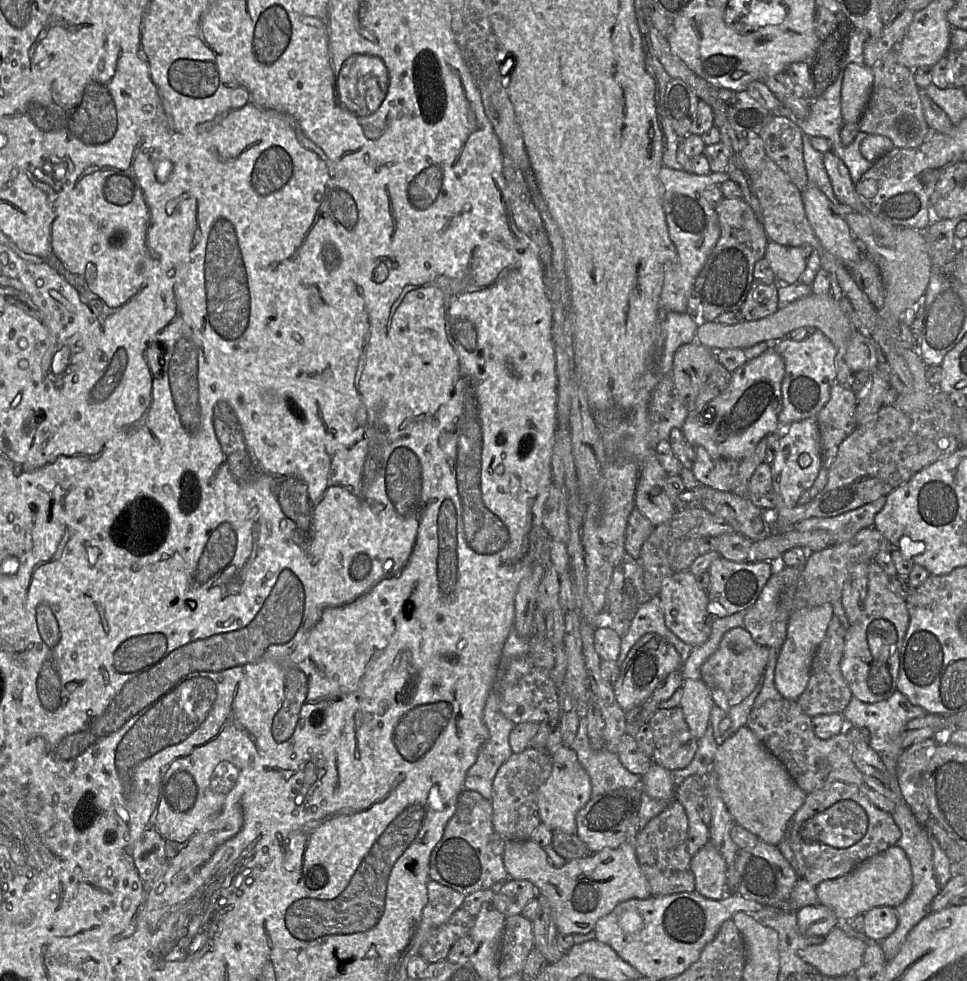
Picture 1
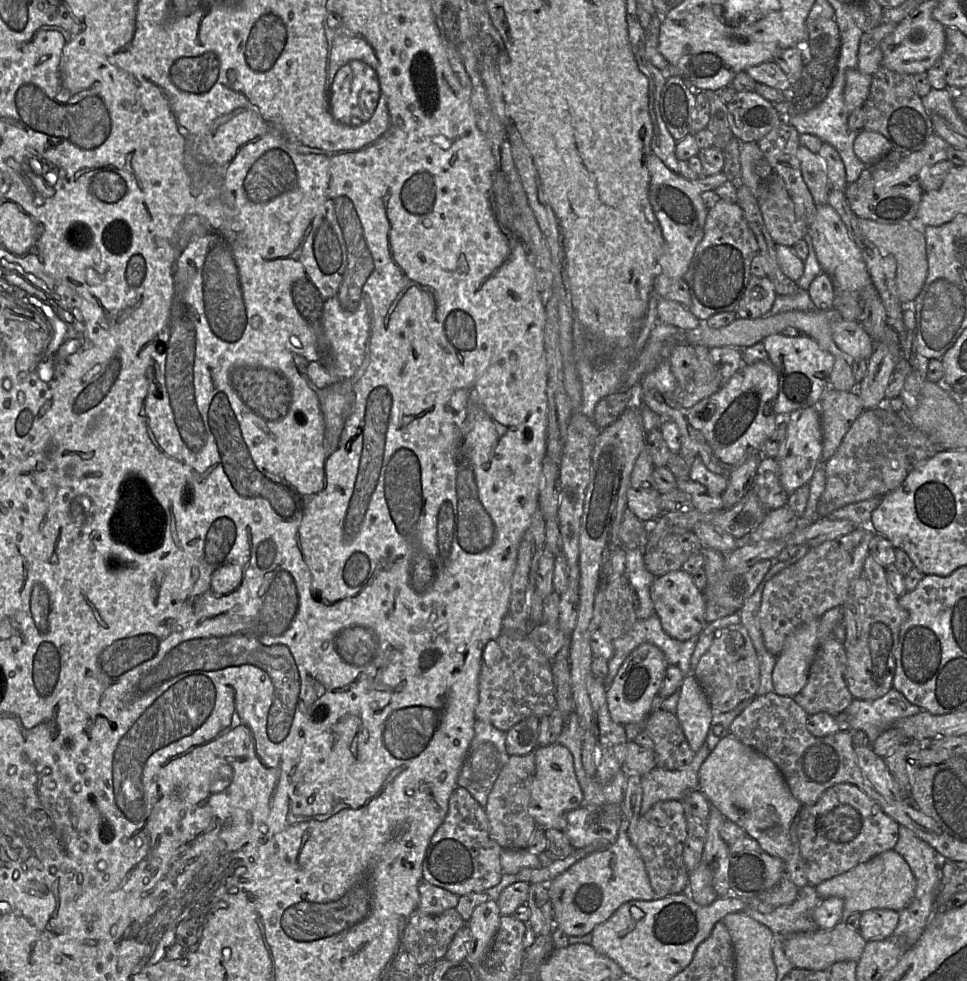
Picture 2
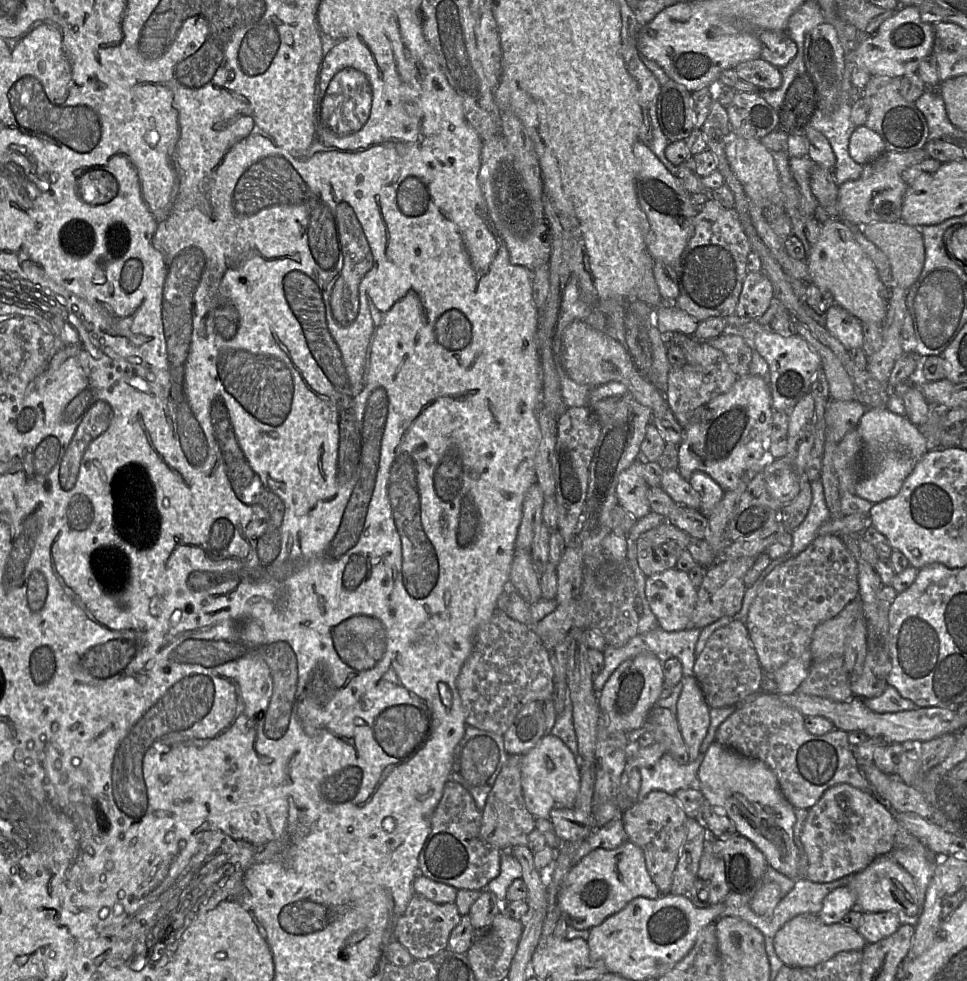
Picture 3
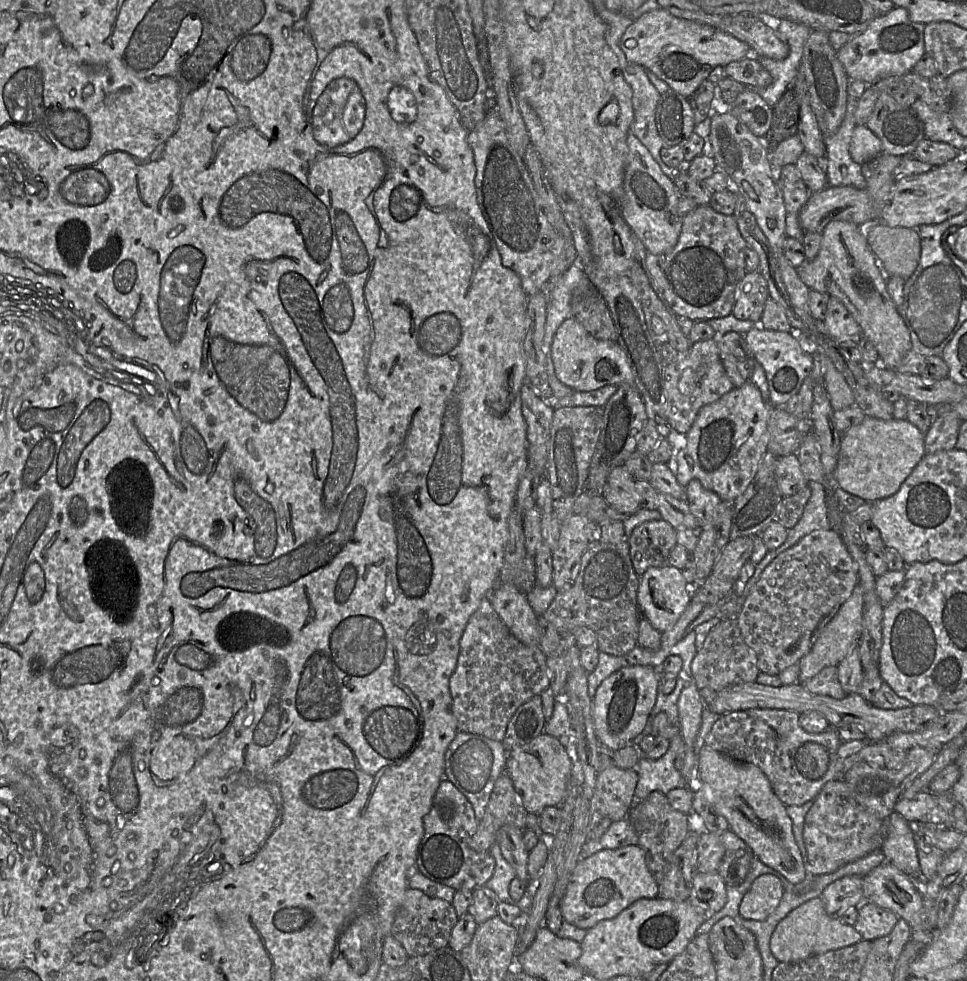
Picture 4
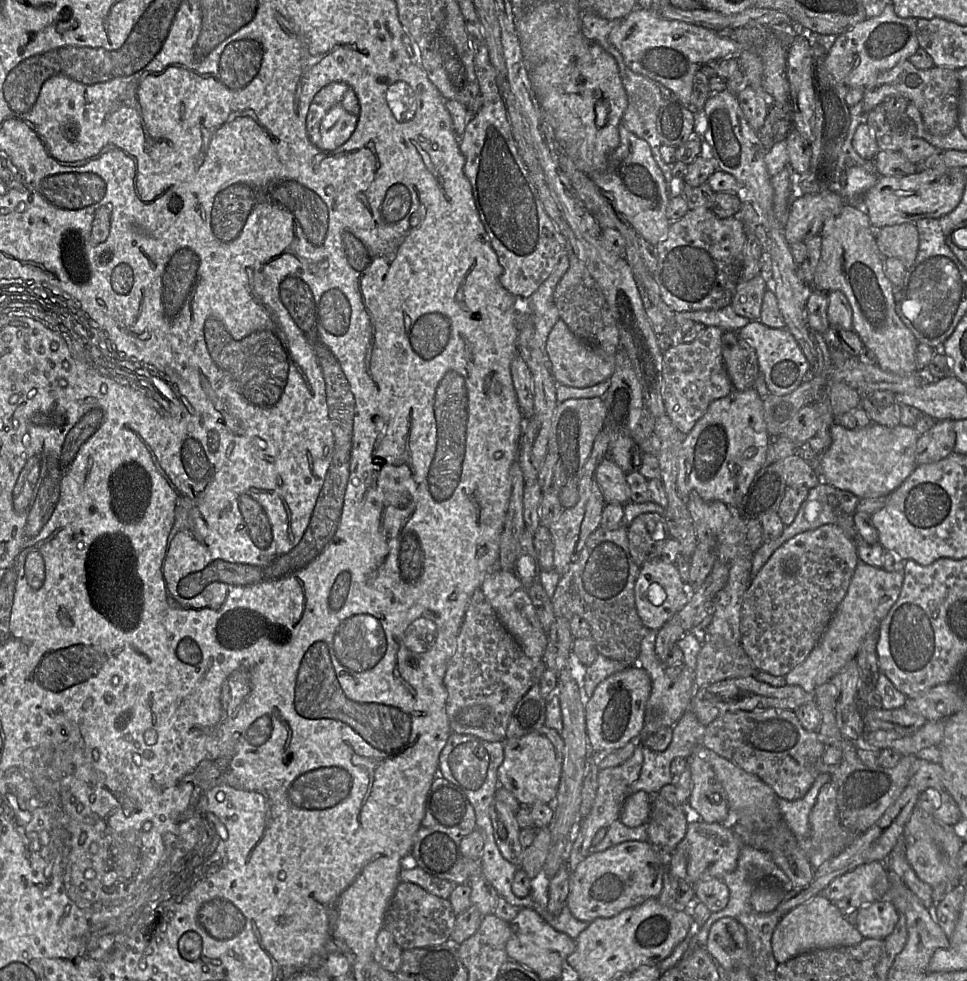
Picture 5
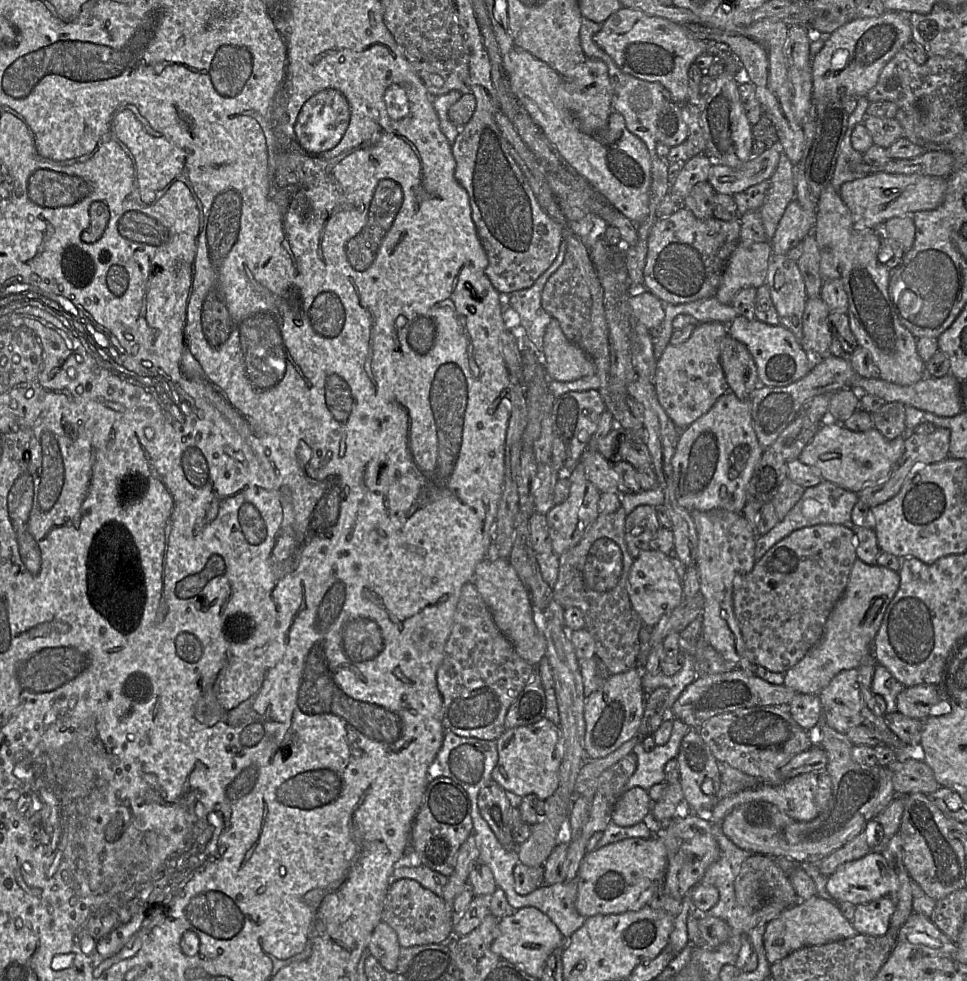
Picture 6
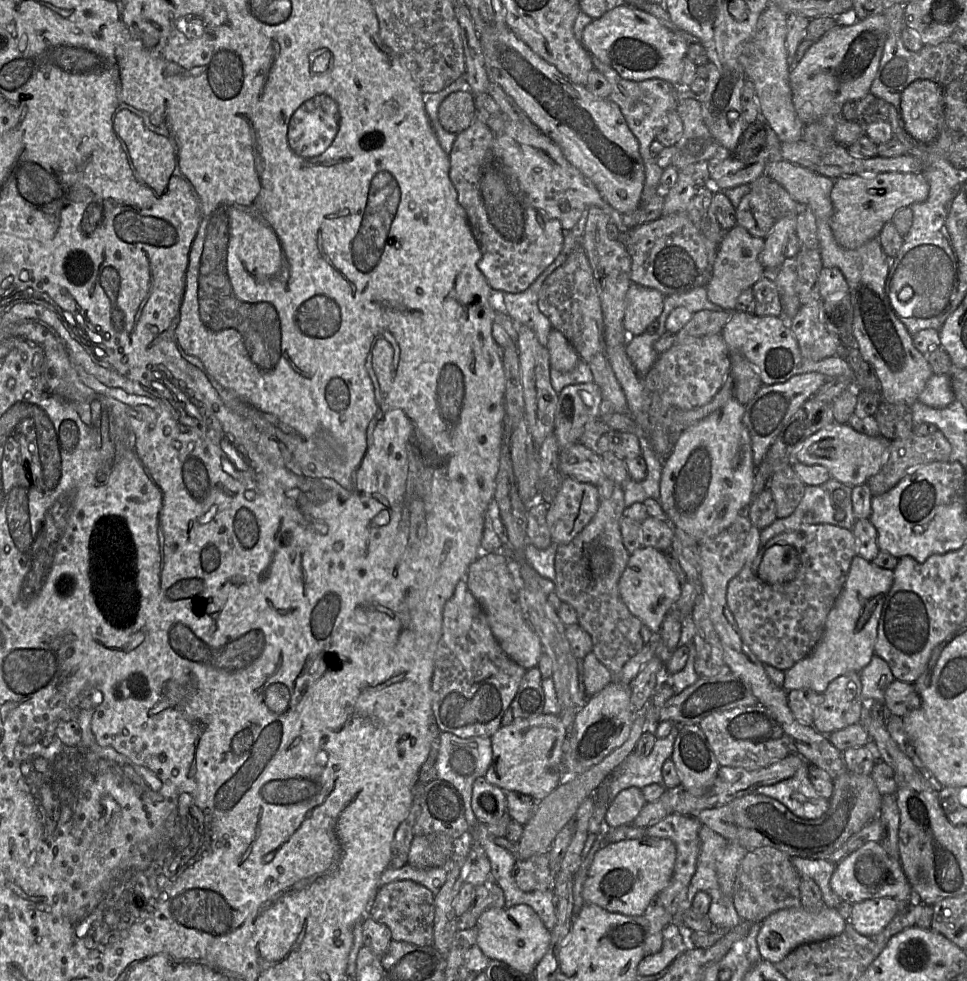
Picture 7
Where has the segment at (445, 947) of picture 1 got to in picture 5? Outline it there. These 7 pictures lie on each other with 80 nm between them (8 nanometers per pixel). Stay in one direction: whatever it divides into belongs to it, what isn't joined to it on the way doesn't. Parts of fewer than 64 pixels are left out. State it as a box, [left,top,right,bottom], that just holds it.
[384,882,456,949]

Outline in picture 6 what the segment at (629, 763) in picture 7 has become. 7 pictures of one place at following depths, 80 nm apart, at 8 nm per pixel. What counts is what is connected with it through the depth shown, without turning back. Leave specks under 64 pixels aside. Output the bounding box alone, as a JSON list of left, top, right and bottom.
[624,719,691,792]

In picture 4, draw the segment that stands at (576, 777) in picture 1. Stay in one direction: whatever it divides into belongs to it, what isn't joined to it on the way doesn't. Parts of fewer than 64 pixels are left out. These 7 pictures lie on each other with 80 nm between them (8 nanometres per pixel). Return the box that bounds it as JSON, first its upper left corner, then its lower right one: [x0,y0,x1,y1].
[505,733,572,815]

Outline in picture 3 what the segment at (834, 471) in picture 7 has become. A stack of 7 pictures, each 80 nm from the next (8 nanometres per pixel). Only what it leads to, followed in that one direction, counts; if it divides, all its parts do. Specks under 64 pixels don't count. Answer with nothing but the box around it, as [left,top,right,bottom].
[855,409,928,503]

